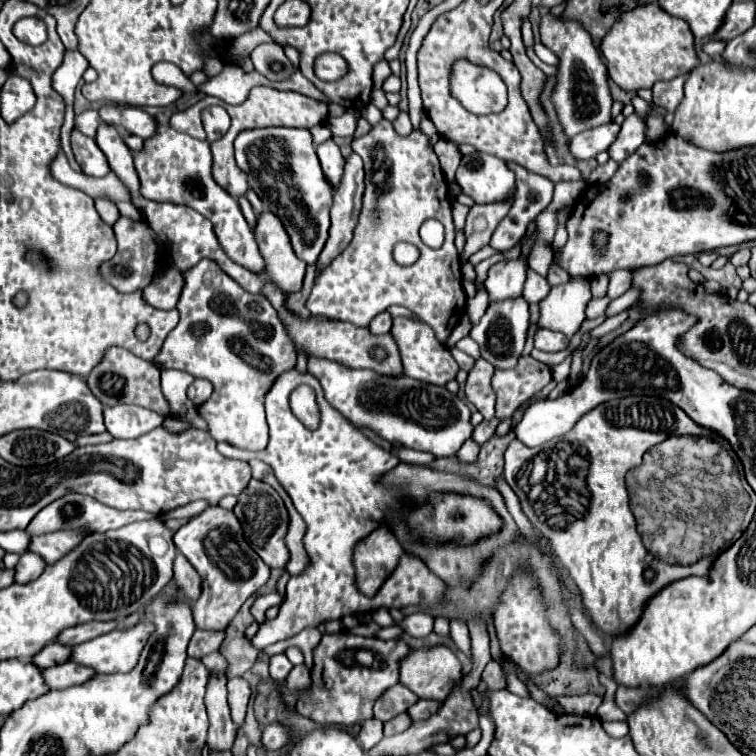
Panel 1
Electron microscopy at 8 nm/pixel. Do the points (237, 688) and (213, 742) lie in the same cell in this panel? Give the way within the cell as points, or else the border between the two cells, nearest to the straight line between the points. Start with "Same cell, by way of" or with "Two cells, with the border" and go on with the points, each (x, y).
Two cells, with the border (228, 678), (227, 701), (230, 707), (232, 721), (236, 725), (237, 732)

